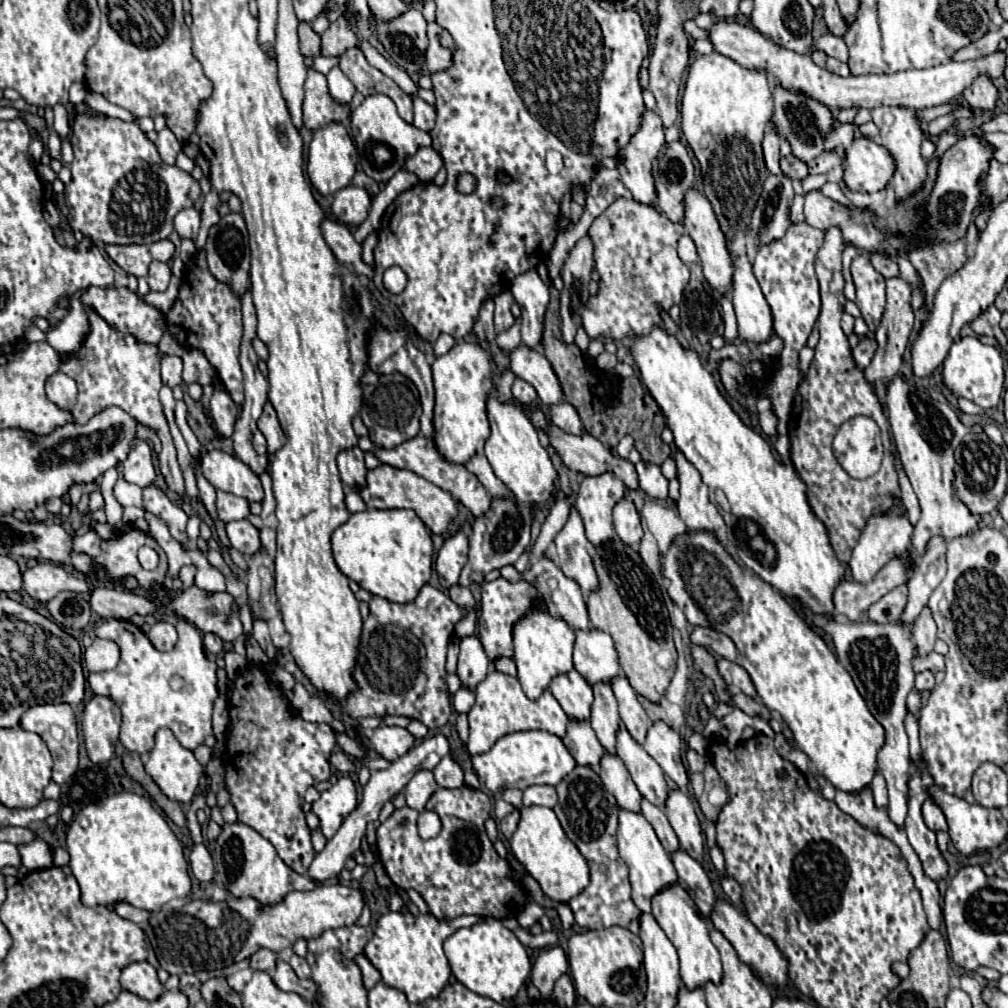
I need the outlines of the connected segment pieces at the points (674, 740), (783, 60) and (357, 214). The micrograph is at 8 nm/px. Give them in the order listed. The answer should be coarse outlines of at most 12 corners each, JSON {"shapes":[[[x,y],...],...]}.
{"shapes":[[[662,720],[646,732],[644,750],[686,790],[682,738]],[[734,20],[714,48],[830,110],[950,102],[1006,56],[836,76]],[[354,184],[336,192],[332,214],[348,226],[368,218],[370,194]]]}

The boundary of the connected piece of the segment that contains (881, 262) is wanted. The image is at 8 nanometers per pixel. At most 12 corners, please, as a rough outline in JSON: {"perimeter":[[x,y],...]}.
{"perimeter":[[882,254],[870,258],[872,266],[888,280],[900,276],[898,264]]}

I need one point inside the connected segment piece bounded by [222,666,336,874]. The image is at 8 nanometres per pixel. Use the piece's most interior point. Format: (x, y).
(274, 756)

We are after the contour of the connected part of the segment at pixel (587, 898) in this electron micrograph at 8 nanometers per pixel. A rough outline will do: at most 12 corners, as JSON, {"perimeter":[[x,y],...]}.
{"perimeter":[[590,766],[558,782],[554,812],[590,866],[568,900],[586,930],[640,916],[618,856],[616,798]]}

